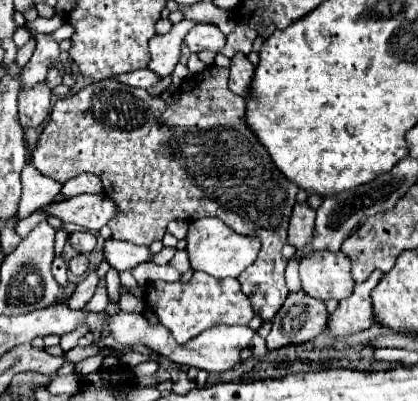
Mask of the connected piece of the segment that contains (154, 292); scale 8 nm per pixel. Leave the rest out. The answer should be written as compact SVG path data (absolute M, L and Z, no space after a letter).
M199 271L187 283L155 281L145 285L145 303L155 311L159 323L173 333L177 343L187 343L189 339L215 325L247 325L253 319L253 307L241 293L237 279L215 279Z

